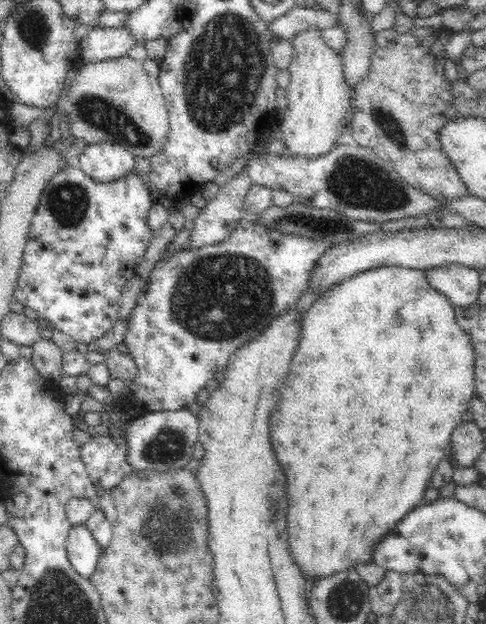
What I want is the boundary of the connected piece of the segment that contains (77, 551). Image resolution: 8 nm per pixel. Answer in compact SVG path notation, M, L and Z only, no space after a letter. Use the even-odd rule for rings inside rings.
M85 525L72 526L65 546L74 571L89 579L96 571L103 550L94 540L92 532Z

